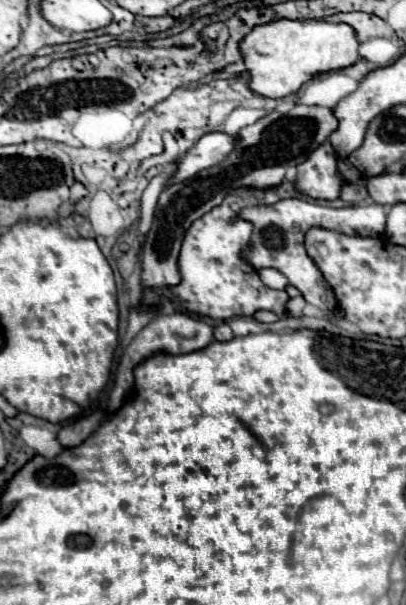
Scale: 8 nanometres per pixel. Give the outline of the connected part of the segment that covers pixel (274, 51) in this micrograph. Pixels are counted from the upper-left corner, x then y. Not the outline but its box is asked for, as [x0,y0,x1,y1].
[242,20,360,98]

